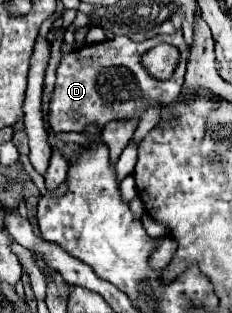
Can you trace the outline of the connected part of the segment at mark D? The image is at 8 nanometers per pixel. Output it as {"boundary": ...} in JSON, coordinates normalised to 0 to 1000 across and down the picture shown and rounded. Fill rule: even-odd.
{"boundary":[[[776,99],[741,112],[672,112],[664,125],[612,137],[586,137],[534,112],[500,112],[491,125],[457,125],[405,144],[362,144],[276,176],[241,220],[241,272],[216,316],[216,355],[207,355],[224,419],[362,425],[362,412],[388,393],[414,393],[440,412],[448,393],[483,393],[483,387],[569,387],[569,380],[603,387],[638,348],[655,342],[698,348],[741,335],[784,291],[810,182],[819,182],[819,157],[802,150]],[[690,131],[767,150],[784,169],[776,208],[759,214],[750,240],[698,265],[655,252],[603,208],[612,163],[638,163]]]}

